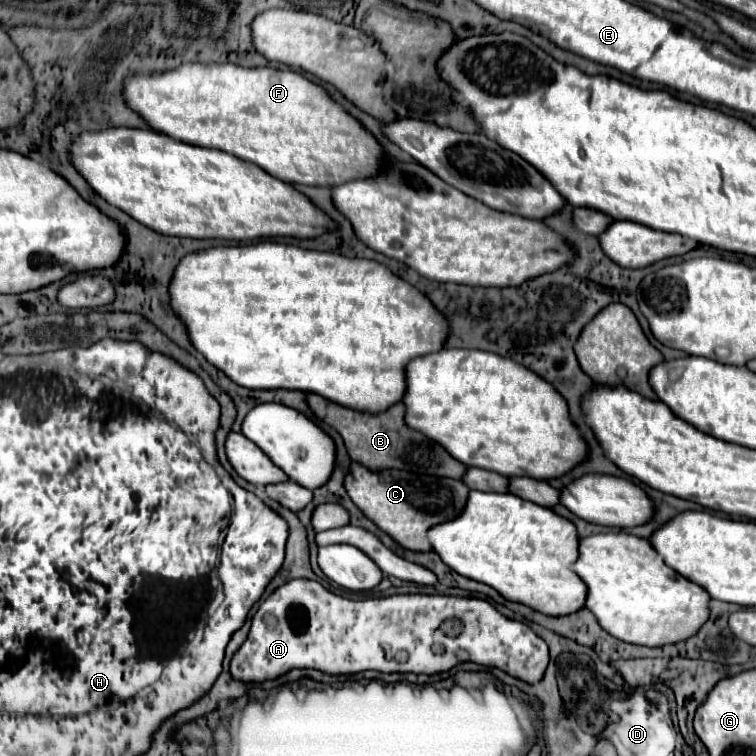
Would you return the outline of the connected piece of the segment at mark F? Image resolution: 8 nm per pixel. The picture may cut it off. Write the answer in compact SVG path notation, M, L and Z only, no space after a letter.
M183 63L181 67L175 67L173 71L163 71L161 75L129 75L129 79L125 79L125 103L129 103L129 107L133 107L133 111L137 111L137 115L141 115L141 119L145 119L145 123L155 129L161 131L173 139L191 143L191 145L199 145L199 147L213 147L213 149L221 149L227 151L243 161L255 163L259 167L263 167L267 173L271 173L273 177L285 181L285 183L303 183L303 185L319 185L319 187L331 187L331 185L341 185L359 177L367 177L373 175L373 171L379 171L379 163L381 163L381 155L385 153L381 149L381 145L375 141L375 137L365 131L361 127L361 123L357 119L353 119L351 115L347 115L337 103L333 103L329 99L329 95L315 83L311 83L309 79L305 79L301 73L295 71L281 71L281 69L271 69L271 67L241 67L241 65L233 65L233 63Z

